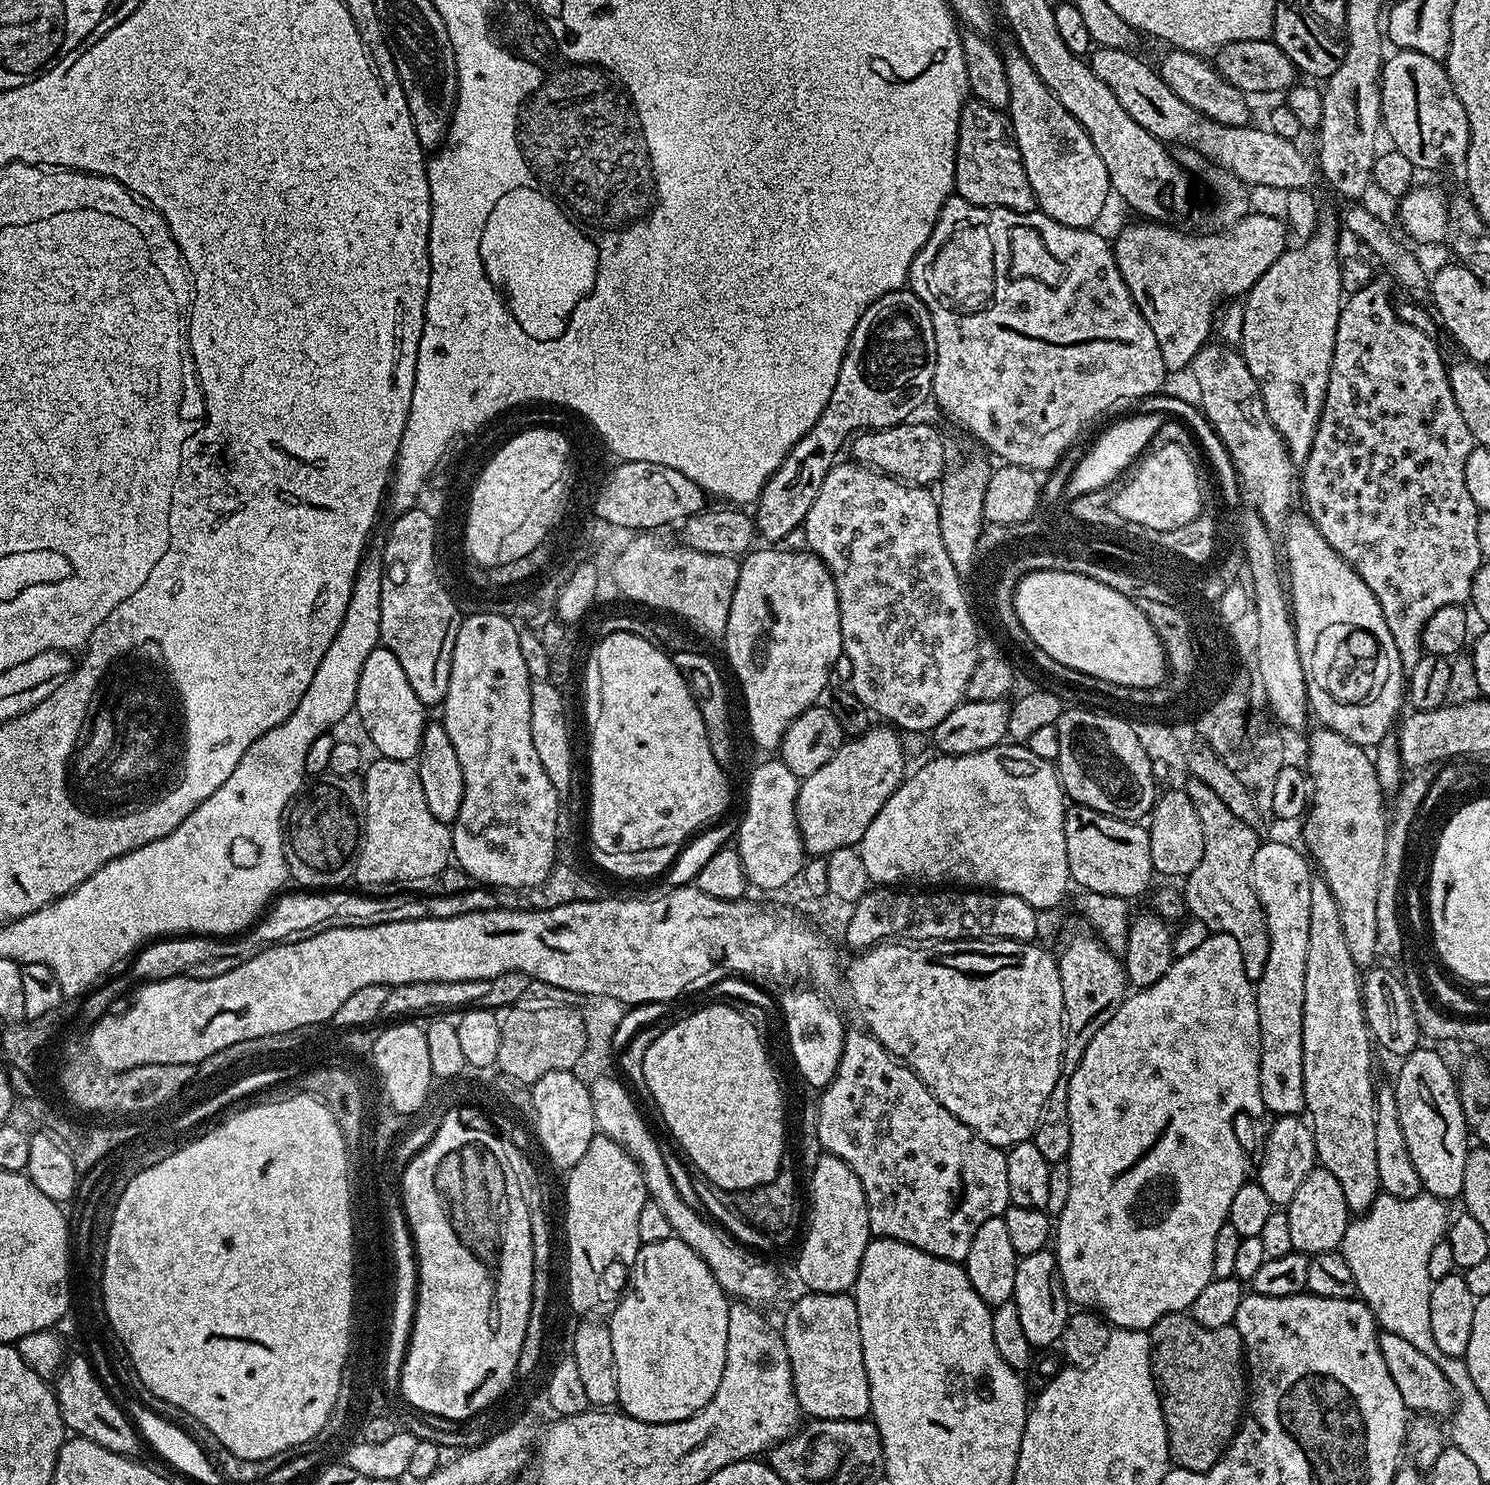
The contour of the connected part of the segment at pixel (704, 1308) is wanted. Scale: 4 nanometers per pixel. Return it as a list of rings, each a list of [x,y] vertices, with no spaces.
[[[673,1238],[641,1247],[632,1267],[630,1287],[607,1321],[610,1342],[614,1342],[614,1366],[618,1370],[618,1404],[624,1415],[651,1424],[678,1422],[688,1420],[712,1401],[726,1366],[729,1303],[710,1266],[686,1242]]]

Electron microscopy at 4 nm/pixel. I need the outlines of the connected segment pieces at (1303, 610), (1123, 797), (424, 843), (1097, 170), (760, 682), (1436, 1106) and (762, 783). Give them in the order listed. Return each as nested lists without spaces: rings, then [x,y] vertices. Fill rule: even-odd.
[[[1289,515],[1282,535],[1282,556],[1283,559],[1284,556],[1288,559],[1288,570],[1286,566],[1286,592],[1290,597],[1292,626],[1296,631],[1298,654],[1300,655],[1302,670],[1304,671],[1306,686],[1308,687],[1308,707],[1311,715],[1315,719],[1317,716],[1320,719],[1317,721],[1323,727],[1342,734],[1342,738],[1346,738],[1350,742],[1360,745],[1365,750],[1371,749],[1373,746],[1379,744],[1383,736],[1389,735],[1393,731],[1394,725],[1401,715],[1400,707],[1405,707],[1406,704],[1406,673],[1402,662],[1398,658],[1398,650],[1394,646],[1394,638],[1390,638],[1390,626],[1386,626],[1386,618],[1382,614],[1382,606],[1378,602],[1378,598],[1374,598],[1374,594],[1370,594],[1370,586],[1366,586],[1366,582],[1362,582],[1360,575],[1336,553],[1334,546],[1330,546],[1330,542],[1326,542],[1326,538],[1322,538],[1318,526],[1312,520],[1309,520],[1307,515]]]
[[[1069,707],[1059,716],[1056,729],[1059,734],[1057,772],[1071,803],[1089,806],[1099,813],[1133,822],[1151,813],[1158,795],[1152,766],[1154,762],[1145,741],[1143,744],[1128,721],[1114,714]],[[1102,762],[1108,772],[1104,770],[1104,778],[1094,784],[1085,777],[1084,769],[1102,768]]]
[[[376,758],[366,772],[367,768],[362,776],[364,831],[356,854],[355,883],[407,886],[414,878],[447,869],[452,860],[452,830],[430,814],[416,764]]]
[[[1015,46],[1009,48],[1009,52],[1003,53],[1010,92],[1006,116],[1026,178],[1030,178],[1030,186],[1036,195],[1036,207],[1054,218],[1054,222],[1062,222],[1062,226],[1092,228],[1110,197],[1106,162],[1102,162],[1098,150],[1094,150],[1090,134],[1086,134],[1074,114],[1058,102],[1046,82],[1038,78],[1034,66],[1030,66],[1023,52]]]
[[[780,546],[760,547],[739,561],[738,586],[730,602],[730,618],[726,622],[722,643],[728,651],[728,664],[744,691],[748,728],[752,731],[753,742],[760,748],[776,750],[790,722],[813,707],[819,701],[816,699],[823,694],[828,675],[836,659],[842,656],[842,630],[838,590],[828,567],[807,550],[789,552]]]
[[[1421,1046],[1399,1061],[1400,1073],[1396,1076],[1394,1091],[1402,1134],[1406,1134],[1406,1146],[1414,1161],[1414,1170],[1418,1170],[1421,1189],[1429,1196],[1452,1202],[1464,1191],[1463,1174],[1470,1151],[1470,1129],[1463,1118],[1454,1072],[1432,1048],[1435,1047]]]
[[[779,758],[764,760],[748,780],[748,805],[744,817],[739,817],[734,847],[742,858],[744,873],[753,889],[776,892],[803,873],[806,863],[800,827],[796,825],[796,799],[801,777],[790,770]]]

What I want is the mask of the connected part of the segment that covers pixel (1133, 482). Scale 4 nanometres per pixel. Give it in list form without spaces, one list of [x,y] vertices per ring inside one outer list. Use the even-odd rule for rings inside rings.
[[[1174,446],[1153,447],[1131,469],[1128,481],[1110,500],[1110,505],[1127,522],[1138,523],[1150,530],[1170,531],[1182,527],[1201,515],[1200,476],[1196,473],[1197,461],[1190,454],[1179,452]]]

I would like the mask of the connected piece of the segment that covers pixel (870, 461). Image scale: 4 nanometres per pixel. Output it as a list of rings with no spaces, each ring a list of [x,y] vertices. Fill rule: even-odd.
[[[905,422],[892,428],[865,430],[859,433],[851,441],[851,444],[853,443],[851,459],[857,464],[875,468],[885,476],[894,476],[910,484],[935,485],[943,477],[949,463],[944,436],[932,424],[912,423],[916,422]]]

